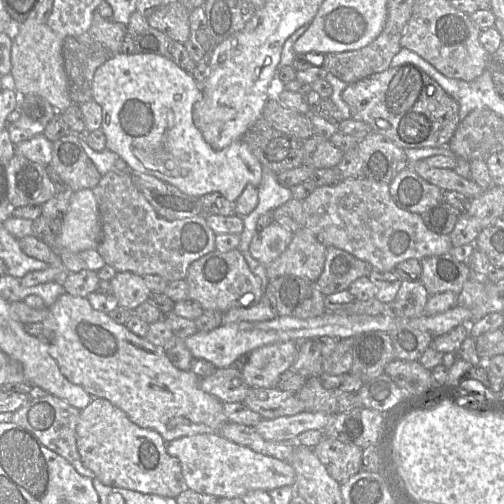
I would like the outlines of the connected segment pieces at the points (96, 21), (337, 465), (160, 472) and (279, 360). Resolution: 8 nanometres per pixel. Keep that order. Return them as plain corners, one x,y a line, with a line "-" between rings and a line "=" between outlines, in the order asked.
96,9
88,31
81,35
68,36
63,40
62,55
67,76
68,95
72,104
81,105
93,100
93,79
97,68
121,53
127,33
126,25
105,20
=
323,437
313,448
328,473
342,484
362,470
361,447
331,437
=
92,398
90,404
80,410
76,445
83,465
106,486
170,498
176,498
186,489
180,462
167,453
167,442
162,436
155,430
137,426
122,410
106,399
=
282,341
259,347
248,354
241,373
250,388
273,388
298,355
299,342

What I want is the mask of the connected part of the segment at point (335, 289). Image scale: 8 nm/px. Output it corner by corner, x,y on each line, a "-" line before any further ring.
326,248
324,269
316,284
320,292
330,295
345,291
358,278
368,277
373,267
352,254
335,248

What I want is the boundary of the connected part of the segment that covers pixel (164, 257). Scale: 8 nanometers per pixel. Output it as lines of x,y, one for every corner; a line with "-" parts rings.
113,169
103,175
92,189
96,198
102,226
102,239
97,247
105,263
117,272
132,272
139,276
159,275
168,282
185,279
190,264
216,249
213,230
205,218
198,215
169,221
161,217
132,182
130,173

